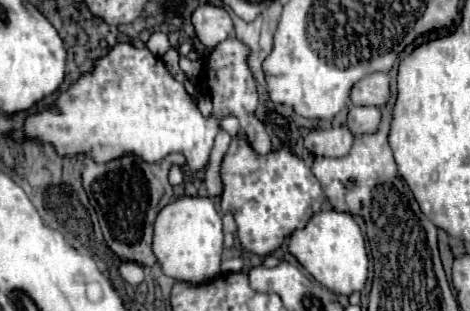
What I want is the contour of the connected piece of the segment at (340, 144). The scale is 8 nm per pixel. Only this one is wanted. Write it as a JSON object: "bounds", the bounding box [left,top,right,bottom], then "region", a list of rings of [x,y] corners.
{"bounds":[304,126,352,158],"region":[[[346,126],[338,128],[318,128],[312,130],[304,138],[304,146],[314,154],[314,156],[330,156],[330,158],[340,158],[350,152],[352,146],[352,132]]]}

